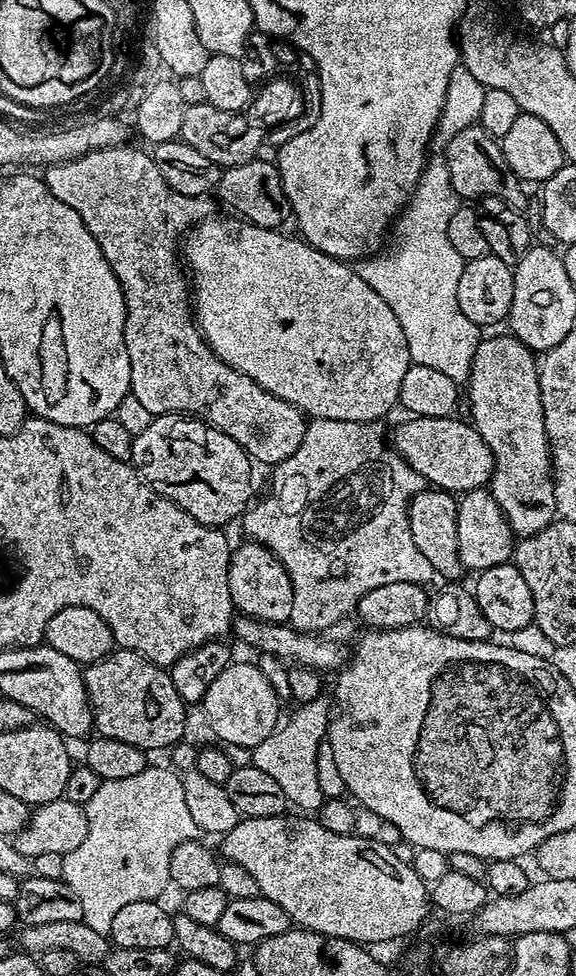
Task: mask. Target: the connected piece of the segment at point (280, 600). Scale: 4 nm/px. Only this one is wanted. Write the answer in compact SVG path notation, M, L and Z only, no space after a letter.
M244 542L236 544L230 558L228 581L230 582L230 598L233 609L241 616L253 616L255 620L264 620L267 624L282 624L292 619L294 610L294 586L290 582L290 574L286 566L264 544Z

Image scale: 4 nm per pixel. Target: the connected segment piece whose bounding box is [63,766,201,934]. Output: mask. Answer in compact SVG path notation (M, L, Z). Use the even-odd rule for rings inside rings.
M149 766L142 770L142 774L133 774L130 778L103 781L94 798L83 805L88 833L82 838L78 850L65 854L63 880L74 894L78 894L78 902L82 902L82 920L94 930L107 934L110 922L114 922L114 914L118 914L122 906L130 906L130 902L159 901L160 895L170 888L170 854L174 854L174 846L182 846L182 842L201 835L186 806L183 779L168 768Z

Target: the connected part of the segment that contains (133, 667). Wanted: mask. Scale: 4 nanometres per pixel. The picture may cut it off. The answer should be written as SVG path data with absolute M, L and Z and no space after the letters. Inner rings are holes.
M117 647L106 658L87 665L83 673L88 704L92 707L92 723L99 735L118 738L118 742L130 742L130 746L138 746L145 750L153 750L152 748L168 750L185 739L184 727L188 724L189 709L178 694L178 690L174 690L172 673L169 669L160 668L140 652Z

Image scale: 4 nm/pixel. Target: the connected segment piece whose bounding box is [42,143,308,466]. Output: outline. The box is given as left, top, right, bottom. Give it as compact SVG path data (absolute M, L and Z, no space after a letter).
M123 143L113 148L99 148L93 152L82 154L73 160L63 160L61 164L47 165L43 169L42 179L45 186L50 190L50 194L54 194L54 198L58 198L61 202L66 202L66 206L78 210L78 218L82 218L82 222L86 222L86 230L90 230L90 234L94 234L94 242L98 242L98 246L102 246L102 254L106 254L106 262L110 262L110 270L114 270L114 274L120 283L120 289L124 291L124 341L126 342L126 354L130 358L130 393L138 398L147 410L150 410L153 417L187 414L189 417L199 418L204 423L211 424L213 428L222 430L230 438L234 438L234 442L238 442L238 446L242 446L257 465L269 464L269 466L275 466L280 464L286 458L290 458L290 454L294 454L294 450L298 450L298 446L302 446L302 438L308 429L304 413L290 402L282 402L282 398L262 390L262 386L258 386L258 382L246 378L246 374L242 374L237 368L228 368L226 362L222 362L222 358L215 356L211 346L204 340L200 324L197 323L193 301L191 299L188 301L190 292L188 288L187 290L184 289L184 278L186 282L185 269L182 267L180 260L179 262L176 261L176 243L179 245L185 233L209 211L209 209L207 210L209 201L198 196L178 194L178 190L170 187L166 182L166 178L162 178L162 174L158 174L158 166L143 147L140 147L141 149L128 147L127 143Z

